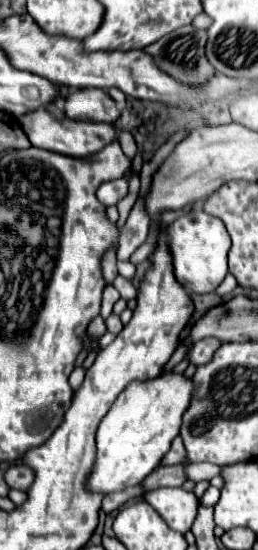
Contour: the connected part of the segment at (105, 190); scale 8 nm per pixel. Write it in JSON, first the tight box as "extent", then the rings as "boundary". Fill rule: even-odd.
{"extent":[96,177,128,207],"boundary":[[[128,177],[102,183],[102,185],[98,187],[98,191],[96,191],[96,197],[98,197],[98,201],[100,201],[104,207],[112,207],[112,205],[116,205],[120,199],[124,199],[126,193],[128,193]]]}

